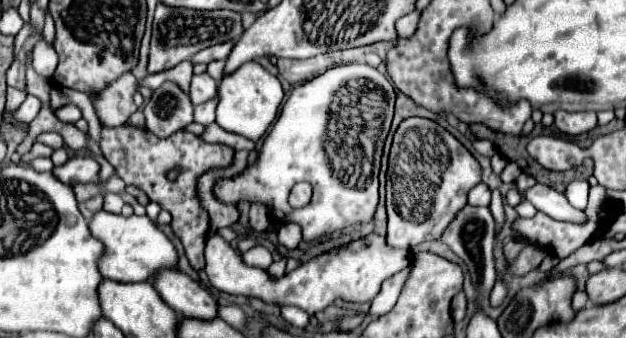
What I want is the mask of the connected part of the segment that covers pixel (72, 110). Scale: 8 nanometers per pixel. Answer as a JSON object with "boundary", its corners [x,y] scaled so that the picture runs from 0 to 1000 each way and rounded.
{"boundary":[[[109,308],[109,314],[96,320],[96,325],[89,331],[89,343],[93,343],[99,361],[118,367],[125,349],[131,349],[131,331],[128,331],[128,320],[125,320],[125,314],[118,314],[118,308]]]}

